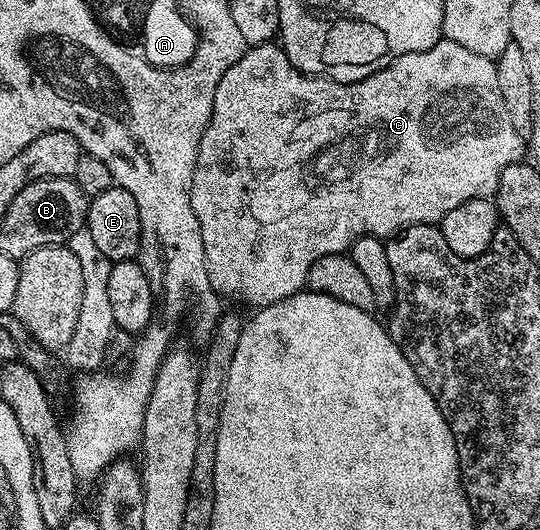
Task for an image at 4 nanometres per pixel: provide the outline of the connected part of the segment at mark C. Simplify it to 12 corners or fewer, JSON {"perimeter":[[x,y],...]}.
{"perimeter":[[250,46],[191,209],[218,296],[275,305],[522,162],[496,62],[363,81]]}

